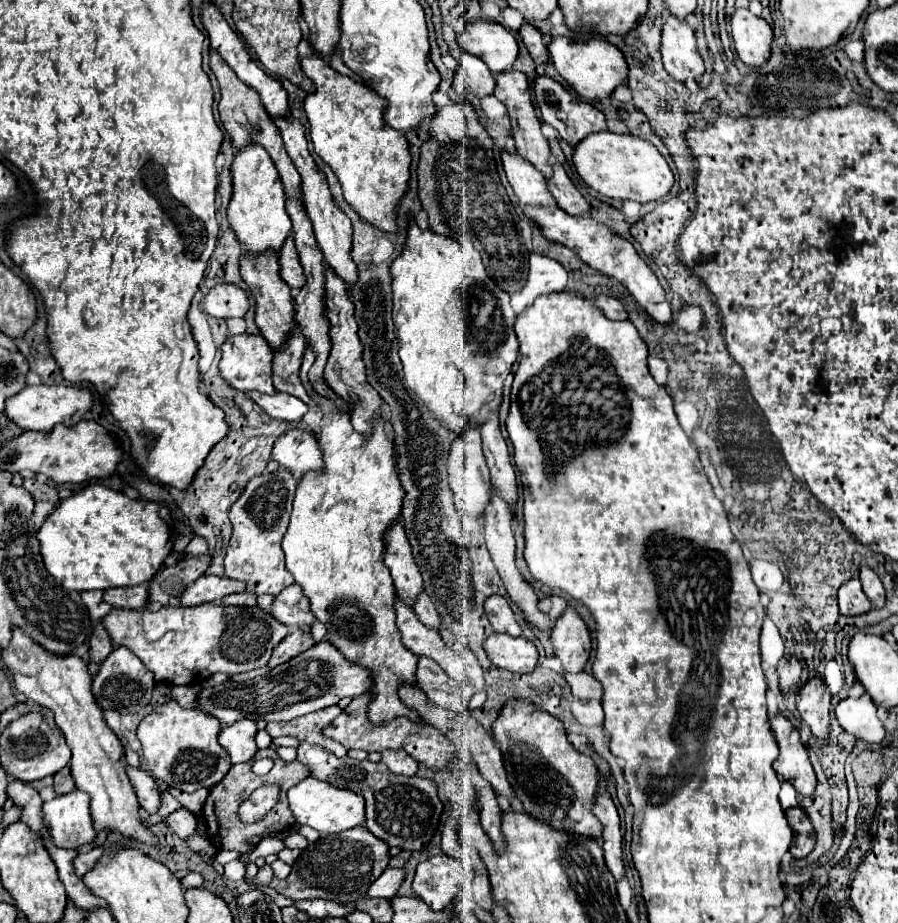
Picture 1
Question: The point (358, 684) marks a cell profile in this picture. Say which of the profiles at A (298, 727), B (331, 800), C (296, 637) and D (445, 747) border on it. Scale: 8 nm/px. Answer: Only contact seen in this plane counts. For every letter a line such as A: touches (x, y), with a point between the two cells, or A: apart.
A: touches (302, 715)
B: apart
C: touches (295, 656)
D: touches (361, 694)

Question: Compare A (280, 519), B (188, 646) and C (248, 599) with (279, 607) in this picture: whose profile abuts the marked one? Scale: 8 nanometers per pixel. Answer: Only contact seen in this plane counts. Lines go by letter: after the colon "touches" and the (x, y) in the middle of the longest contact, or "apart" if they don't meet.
A: touches (285, 588)
B: touches (279, 620)
C: apart

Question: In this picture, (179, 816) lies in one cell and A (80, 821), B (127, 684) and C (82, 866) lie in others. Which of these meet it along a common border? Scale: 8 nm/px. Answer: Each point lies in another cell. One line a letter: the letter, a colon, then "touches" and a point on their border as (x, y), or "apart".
A: apart
B: apart
C: apart

